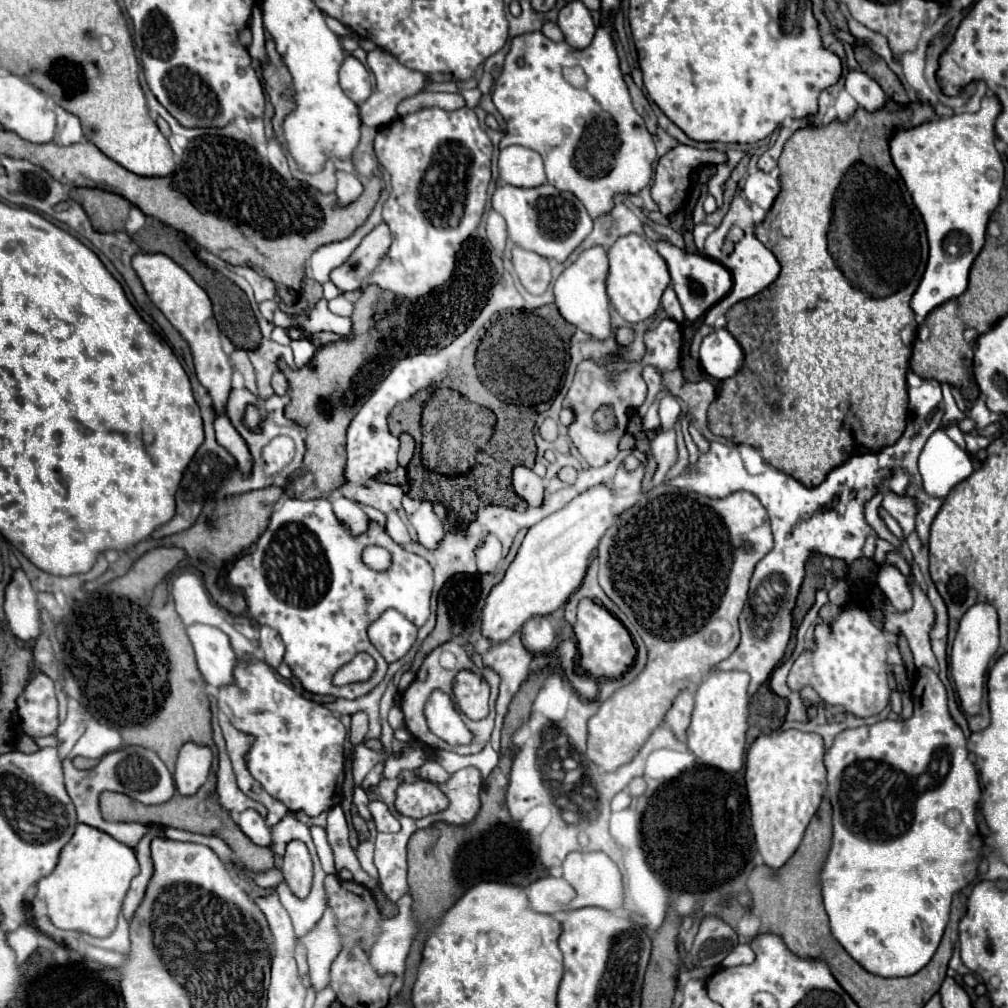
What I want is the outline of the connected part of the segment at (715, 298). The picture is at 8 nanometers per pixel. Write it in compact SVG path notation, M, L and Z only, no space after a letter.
M656 241L654 243L656 251L664 257L666 265L668 265L668 271L670 271L670 277L672 277L672 283L674 283L674 291L678 295L678 301L684 309L684 315L686 315L686 321L684 323L694 323L696 319L700 319L712 305L716 305L722 297L728 295L730 291L730 285L732 285L732 277L728 275L726 267L718 265L718 261L714 259L708 259L708 257L702 257L702 255L690 255L690 253L684 253L682 249L670 245L668 241Z

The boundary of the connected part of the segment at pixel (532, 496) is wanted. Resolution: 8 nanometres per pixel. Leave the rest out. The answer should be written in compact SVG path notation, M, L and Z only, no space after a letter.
M514 467L512 473L512 485L514 491L526 499L528 505L540 505L544 499L544 479L538 477L532 469L528 467Z

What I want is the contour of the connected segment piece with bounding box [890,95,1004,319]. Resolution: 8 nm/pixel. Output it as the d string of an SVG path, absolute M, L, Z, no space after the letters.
M986 95L982 97L982 107L978 113L960 113L952 117L942 117L908 131L898 131L894 133L894 141L890 141L892 161L900 171L902 179L908 181L908 193L912 195L912 201L920 211L928 233L930 253L928 253L926 271L910 301L914 313L922 319L944 301L954 299L966 291L970 265L984 245L988 219L1000 203L1000 191L1004 185L1004 163L994 147L994 139L996 139L994 121L1000 111L1002 105L998 97Z

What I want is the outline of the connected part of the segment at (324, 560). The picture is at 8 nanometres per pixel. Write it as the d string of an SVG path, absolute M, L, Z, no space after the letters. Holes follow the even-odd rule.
M282 497L282 501L276 505L272 513L268 529L258 539L258 547L252 553L234 561L232 571L228 571L228 583L244 591L248 613L260 625L268 625L280 633L286 645L284 663L288 663L292 675L296 675L304 691L314 695L334 695L334 697L354 699L374 689L374 685L378 685L378 681L384 679L388 669L384 657L374 649L374 645L370 645L366 627L370 625L370 621L374 621L382 611L390 607L406 615L416 627L422 627L426 623L426 617L430 615L430 593L432 593L434 577L430 563L426 559L404 551L398 543L392 541L392 537L378 523L372 523L364 535L352 537L348 529L332 513L328 499L302 501L302 499ZM368 545L380 545L392 553L392 567L388 571L384 573L372 571L362 563L360 555ZM360 651L368 651L376 661L376 669L372 675L374 683L350 683L344 687L334 687L332 685L334 673L342 665L350 663L352 657Z

